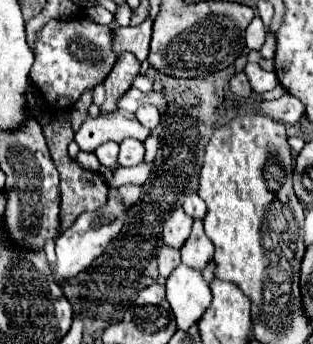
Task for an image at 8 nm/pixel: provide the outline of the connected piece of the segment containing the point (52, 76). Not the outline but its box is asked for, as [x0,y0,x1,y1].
[31,17,119,111]

